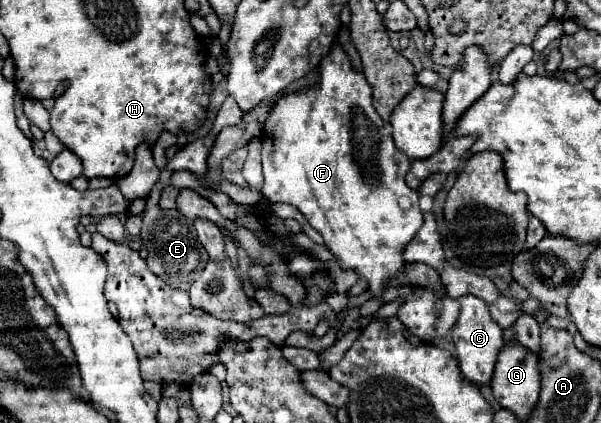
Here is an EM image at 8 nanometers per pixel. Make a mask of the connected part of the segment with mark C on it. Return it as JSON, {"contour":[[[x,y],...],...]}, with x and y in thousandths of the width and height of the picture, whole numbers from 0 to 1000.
{"contour":[[[765,702],[762,712],[769,721],[769,735],[752,778],[752,797],[755,797],[755,816],[762,835],[762,868],[765,868],[769,891],[779,905],[792,915],[805,915],[819,901],[825,844],[832,825],[839,820],[835,778],[832,768],[825,768],[825,759],[819,759],[819,749],[812,749],[812,716],[799,712],[795,702]]]}

